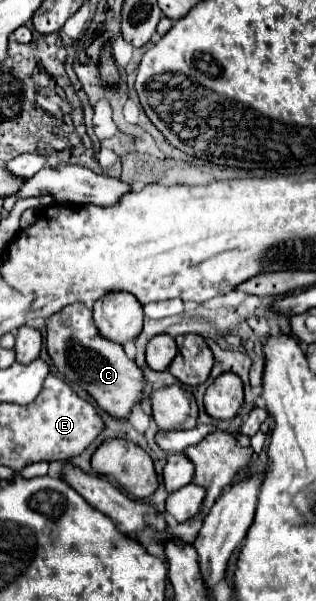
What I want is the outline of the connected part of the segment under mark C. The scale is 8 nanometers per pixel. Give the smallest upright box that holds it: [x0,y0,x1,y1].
[47,305,145,419]

